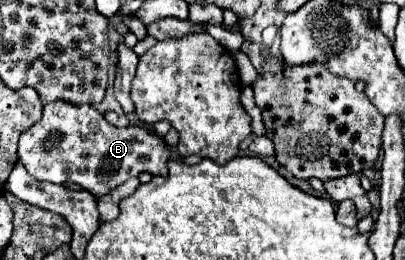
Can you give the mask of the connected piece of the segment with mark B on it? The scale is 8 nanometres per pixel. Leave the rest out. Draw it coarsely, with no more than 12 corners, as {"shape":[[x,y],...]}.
{"shape":[[46,104],[18,162],[104,196],[168,174],[164,138],[94,106]]}

